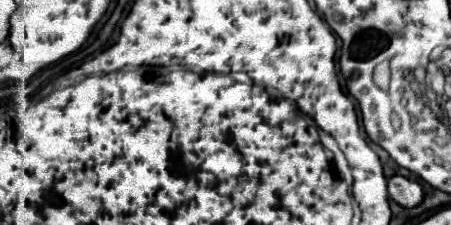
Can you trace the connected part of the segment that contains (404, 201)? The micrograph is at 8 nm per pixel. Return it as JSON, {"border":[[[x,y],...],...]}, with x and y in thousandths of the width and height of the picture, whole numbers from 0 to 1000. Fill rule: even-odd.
{"border":[[[869,778],[860,796],[860,858],[891,920],[922,920],[936,893],[931,822],[891,778]]]}

